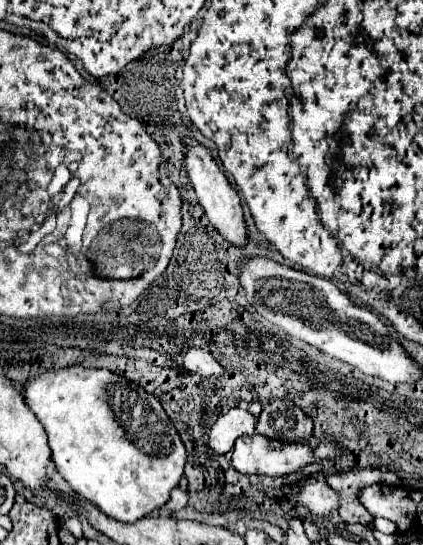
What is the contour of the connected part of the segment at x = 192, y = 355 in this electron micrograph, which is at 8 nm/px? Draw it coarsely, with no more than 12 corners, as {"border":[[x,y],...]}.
{"border":[[189,348],[183,364],[189,372],[223,376],[211,352]]}

